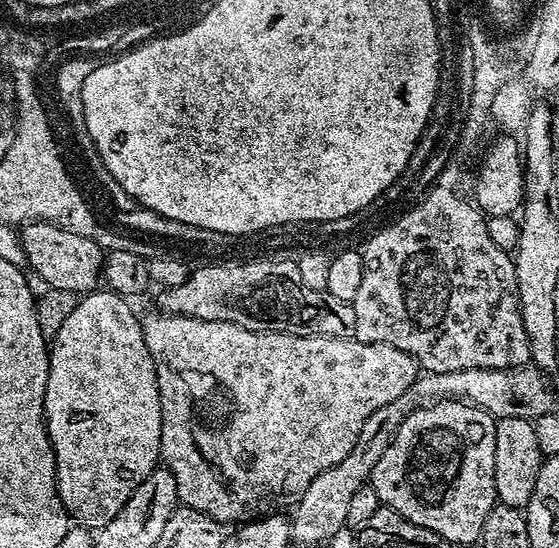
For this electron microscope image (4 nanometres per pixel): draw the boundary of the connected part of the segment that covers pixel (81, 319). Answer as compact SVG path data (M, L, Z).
M92 291L79 297L77 307L73 307L69 319L61 326L61 331L57 331L55 337L50 338L49 352L49 379L45 387L43 396L43 419L47 423L47 434L53 447L55 456L55 478L57 479L57 491L61 503L65 507L67 516L71 518L76 526L88 531L98 531L103 529L129 503L133 491L160 464L159 448L161 447L161 399L159 398L159 388L157 387L157 375L155 374L155 364L149 355L149 347L145 347L145 335L140 318L135 318L135 313L131 310L132 302L128 298L120 297L119 294L110 291Z

